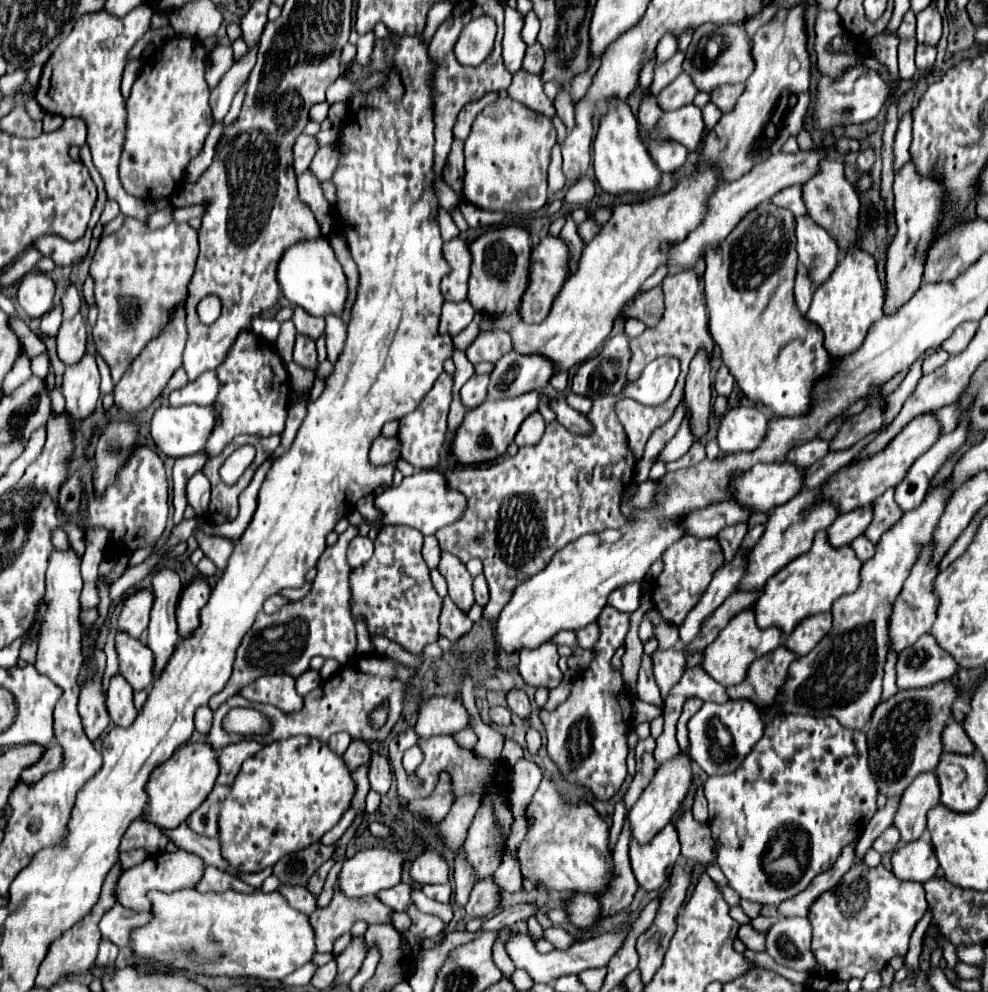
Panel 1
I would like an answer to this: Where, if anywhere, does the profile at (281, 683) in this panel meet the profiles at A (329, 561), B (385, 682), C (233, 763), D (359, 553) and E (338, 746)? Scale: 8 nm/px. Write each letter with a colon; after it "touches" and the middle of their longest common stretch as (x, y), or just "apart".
A: touches (267, 674)
B: touches (273, 704)
C: apart
D: apart
E: apart

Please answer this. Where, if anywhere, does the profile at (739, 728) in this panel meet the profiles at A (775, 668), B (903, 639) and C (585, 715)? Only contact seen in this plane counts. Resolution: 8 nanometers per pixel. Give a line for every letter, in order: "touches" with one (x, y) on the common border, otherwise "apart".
A: touches (747, 699)
B: apart
C: apart

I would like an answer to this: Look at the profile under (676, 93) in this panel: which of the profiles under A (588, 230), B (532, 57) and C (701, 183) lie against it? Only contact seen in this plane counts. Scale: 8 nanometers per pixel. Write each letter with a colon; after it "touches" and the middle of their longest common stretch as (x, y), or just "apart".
A: apart
B: apart
C: apart

